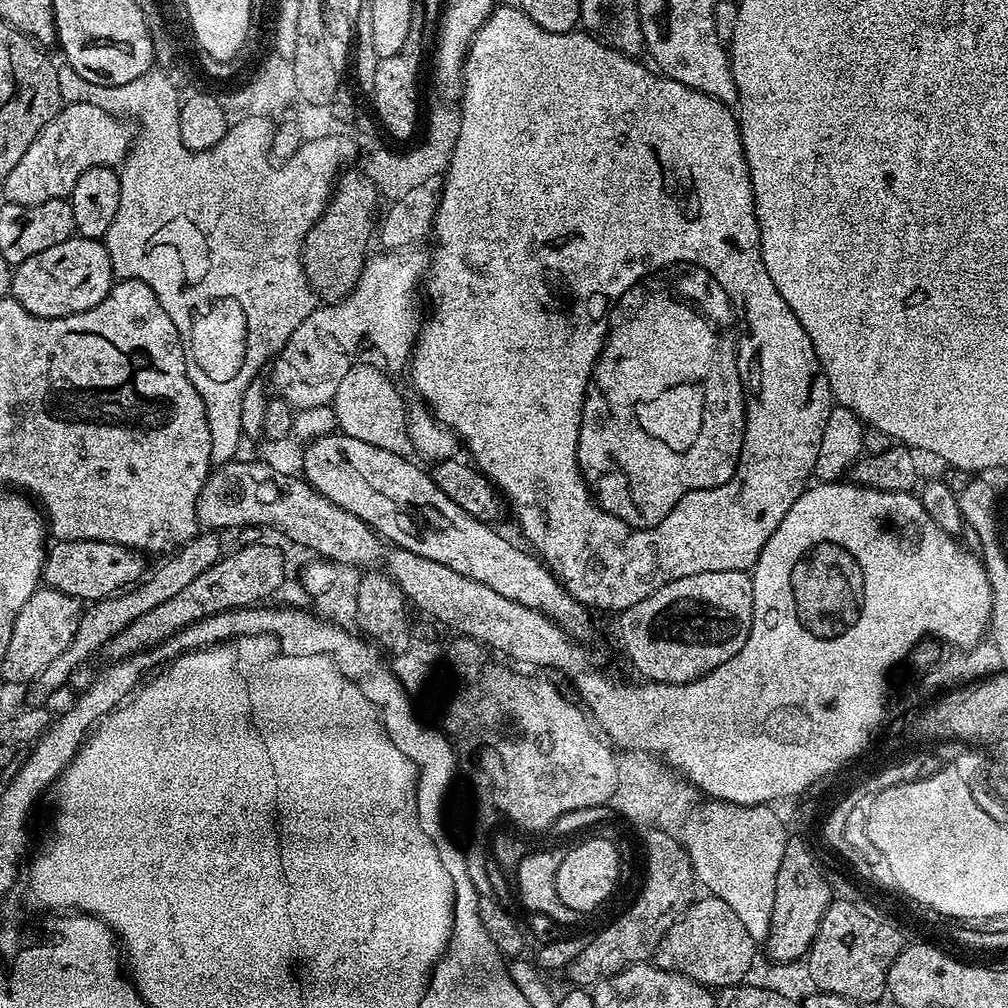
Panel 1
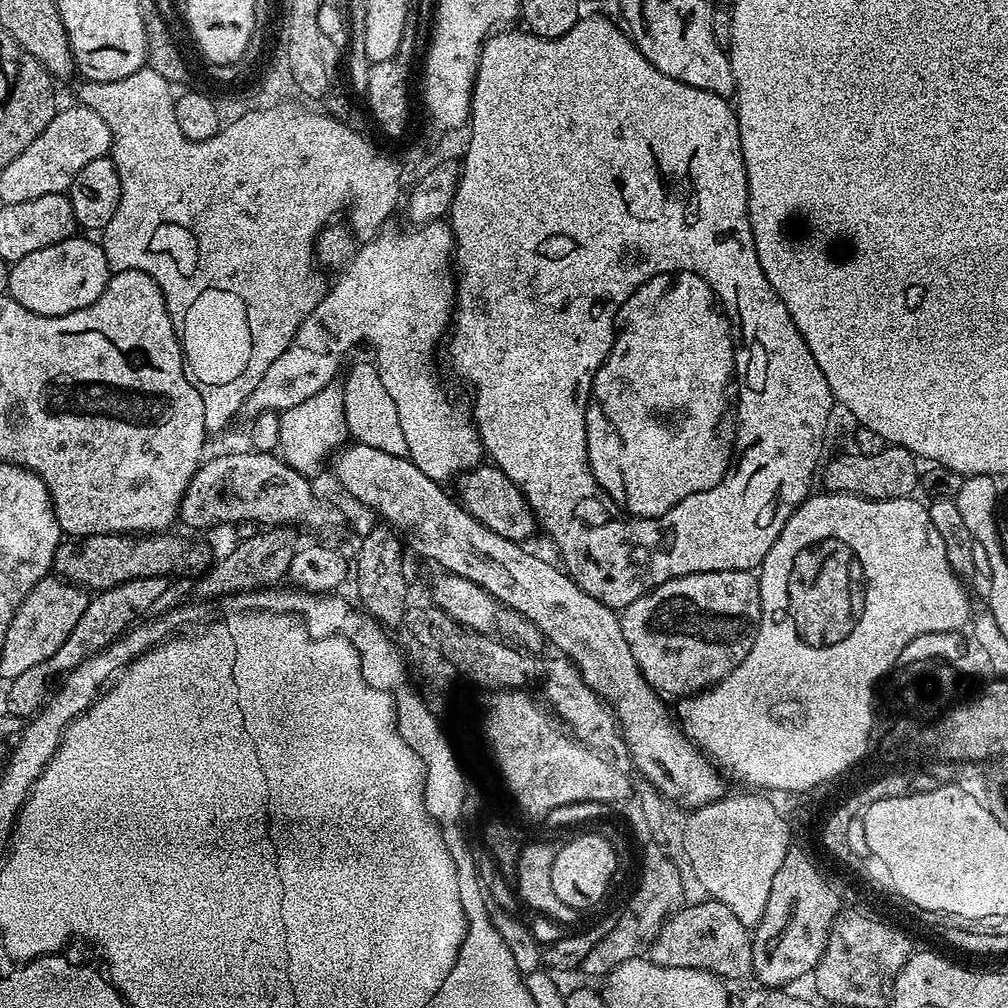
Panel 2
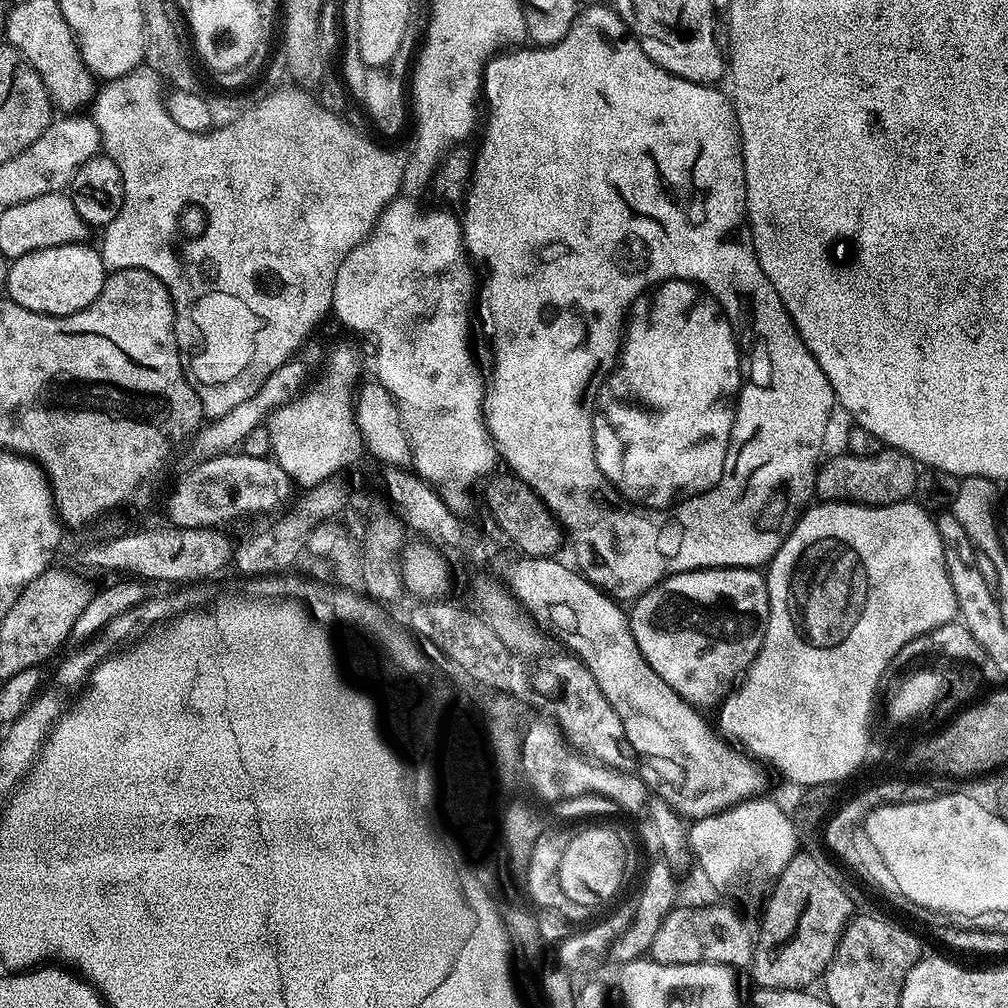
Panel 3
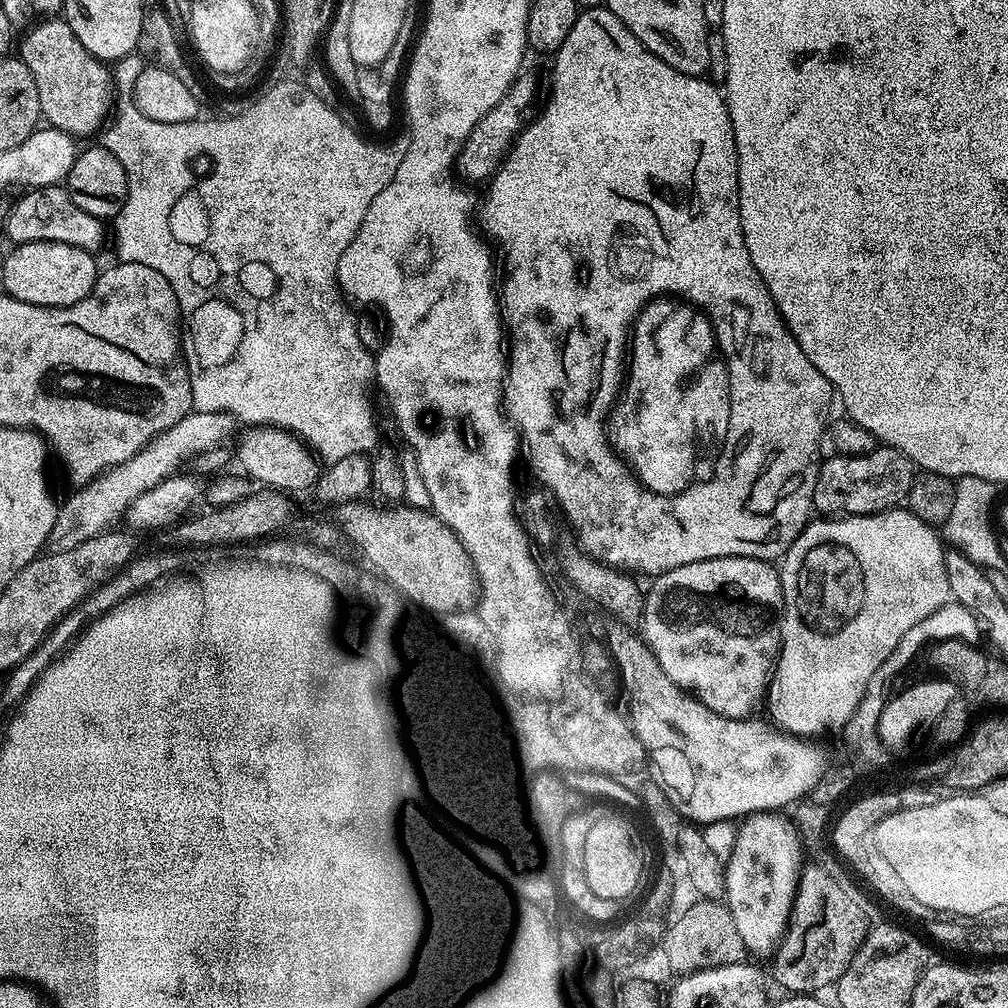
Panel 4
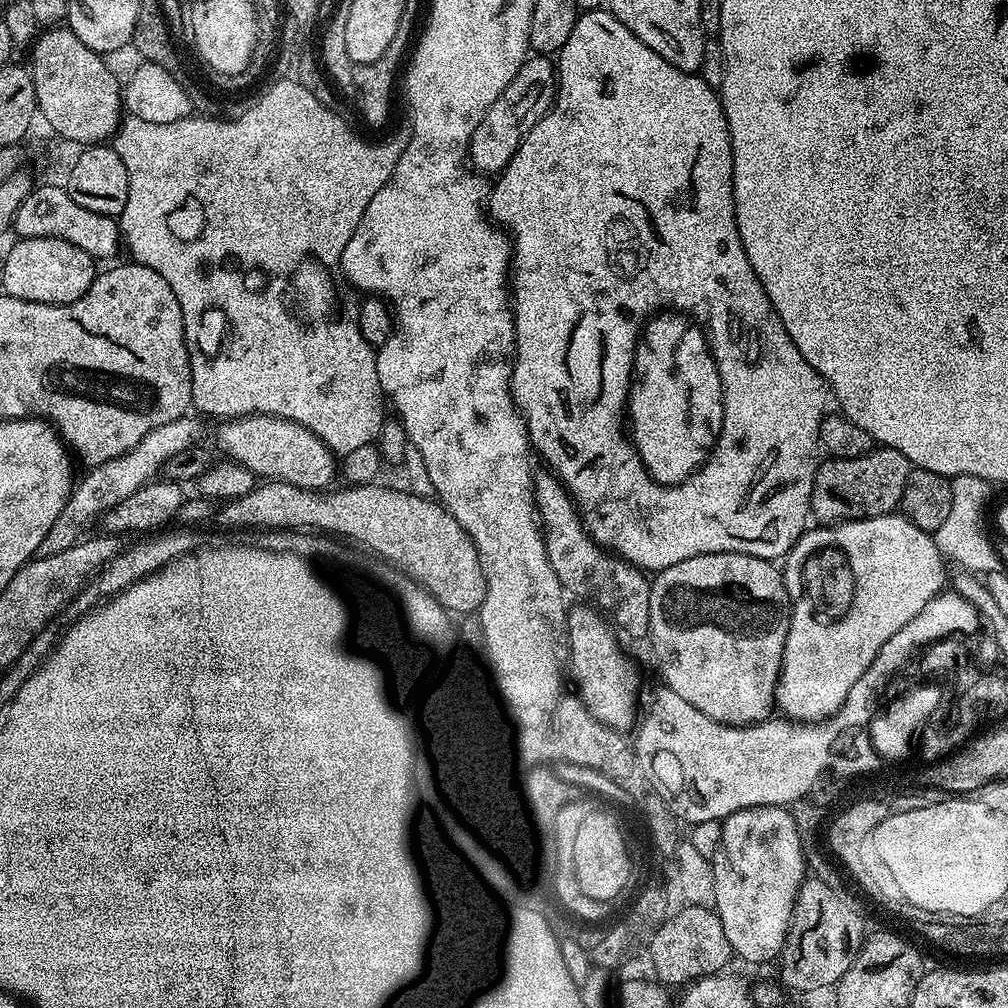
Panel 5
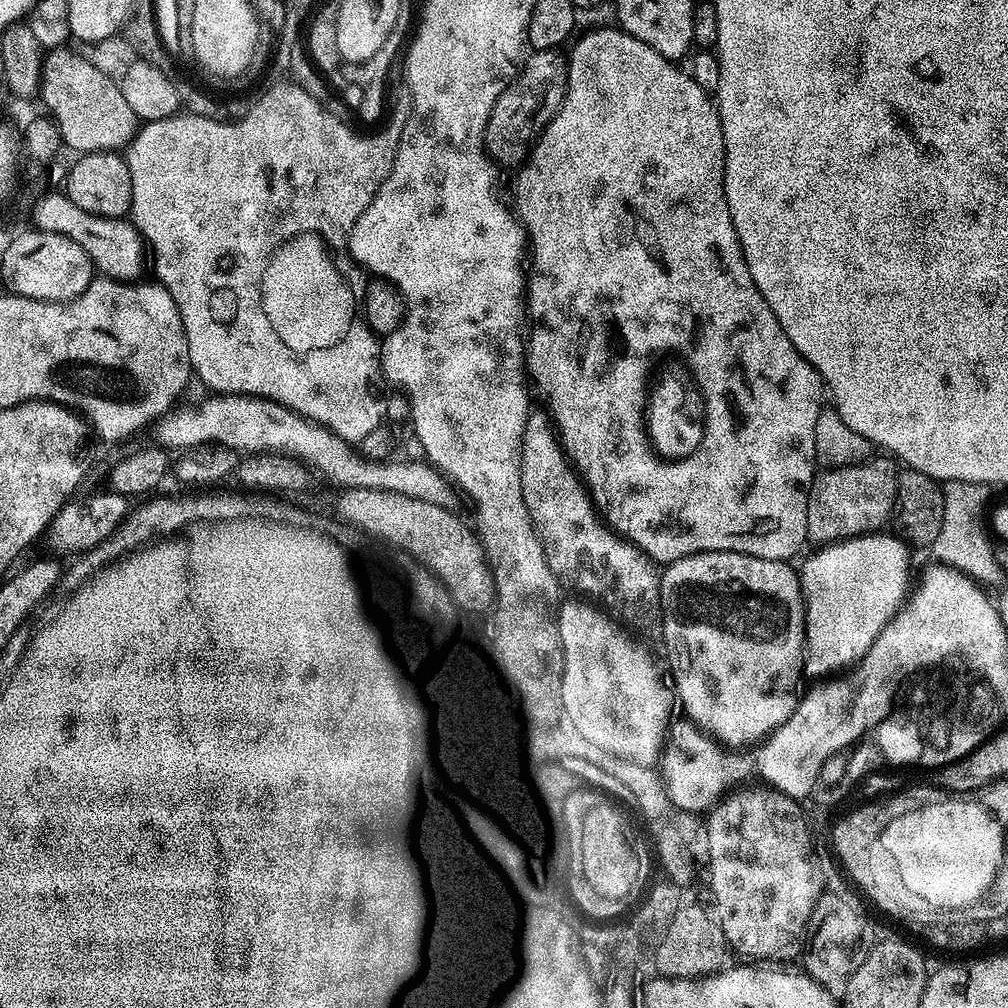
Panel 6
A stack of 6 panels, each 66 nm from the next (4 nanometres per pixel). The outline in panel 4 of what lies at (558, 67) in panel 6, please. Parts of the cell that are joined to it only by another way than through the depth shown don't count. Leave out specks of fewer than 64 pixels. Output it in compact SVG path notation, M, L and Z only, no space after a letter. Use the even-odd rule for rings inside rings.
M527 74L517 76L511 88L509 88L508 93L498 101L495 108L490 109L489 112L477 122L474 126L474 130L470 130L470 134L466 138L462 150L456 155L454 172L461 181L487 181L492 173L500 167L500 162L504 159L513 140L520 134L522 127L533 115L532 99L534 99L535 96L535 78L527 76Z

